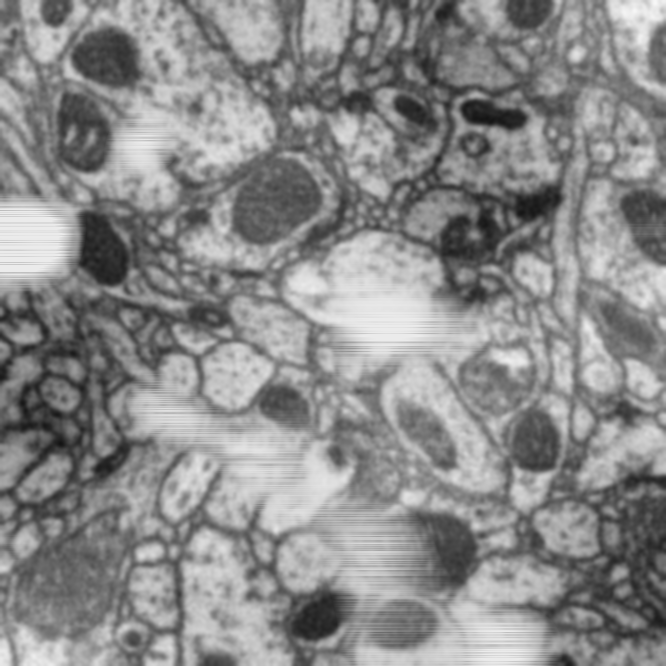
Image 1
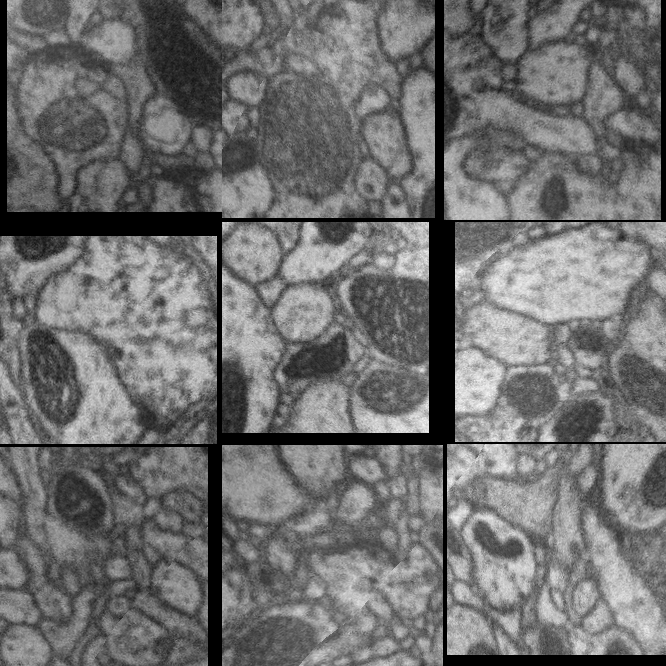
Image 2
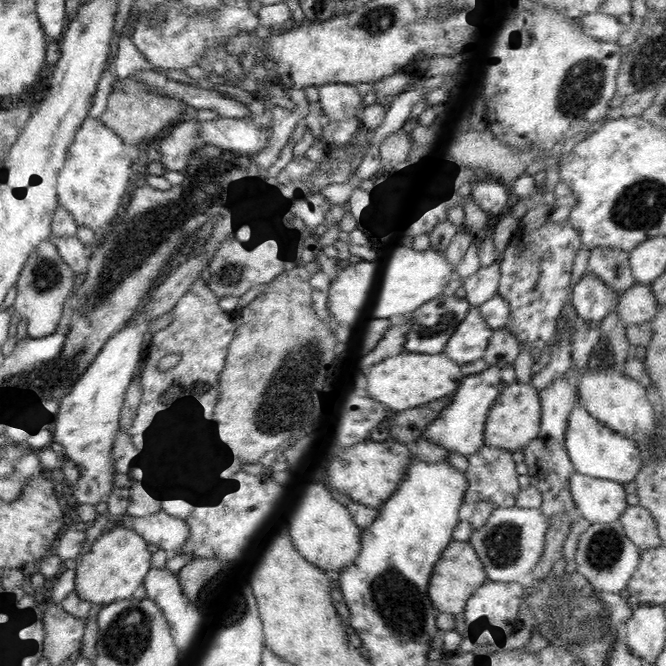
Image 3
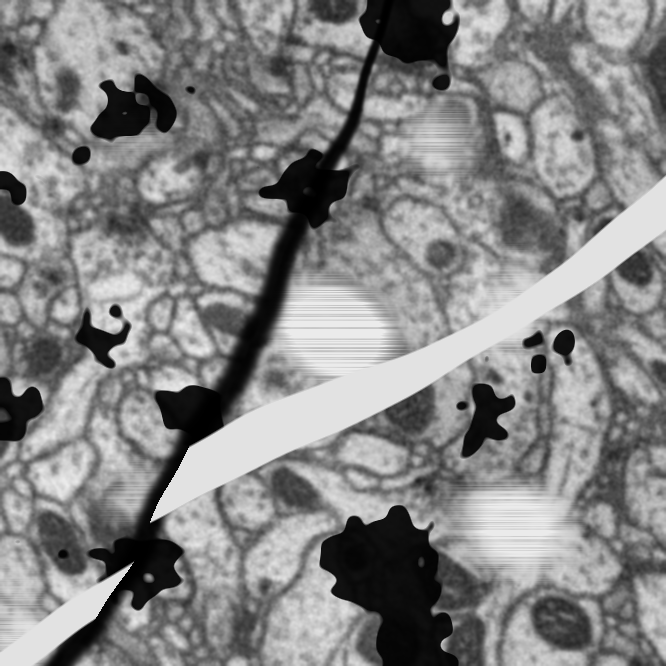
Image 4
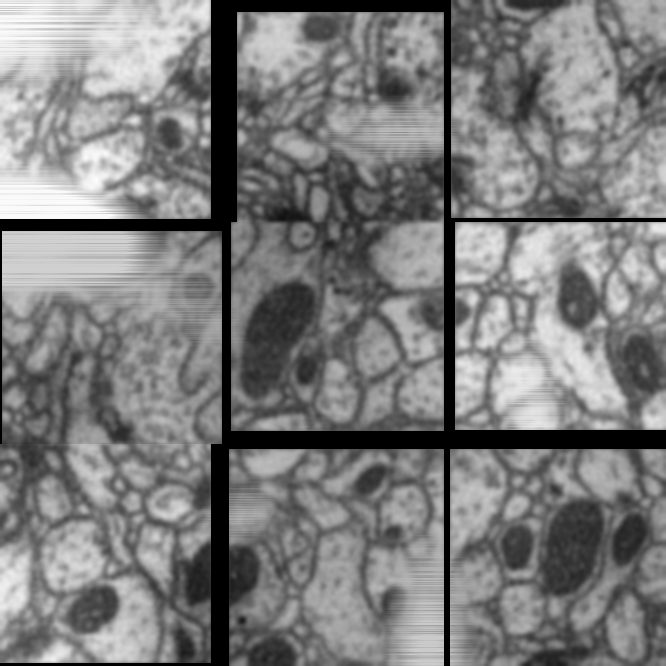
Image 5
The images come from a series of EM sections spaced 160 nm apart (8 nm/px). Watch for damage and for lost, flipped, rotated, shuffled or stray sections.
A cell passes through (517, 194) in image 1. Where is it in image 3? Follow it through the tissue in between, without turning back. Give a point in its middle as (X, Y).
(242, 137)

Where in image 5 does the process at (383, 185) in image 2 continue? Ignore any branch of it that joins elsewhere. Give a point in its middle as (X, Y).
(521, 610)

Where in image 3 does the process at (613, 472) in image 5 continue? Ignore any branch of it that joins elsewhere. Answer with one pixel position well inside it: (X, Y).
(596, 501)

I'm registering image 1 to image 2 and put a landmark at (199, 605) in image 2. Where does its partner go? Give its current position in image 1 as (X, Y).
(196, 375)

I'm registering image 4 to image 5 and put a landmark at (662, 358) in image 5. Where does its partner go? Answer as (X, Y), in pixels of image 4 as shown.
(14, 358)

